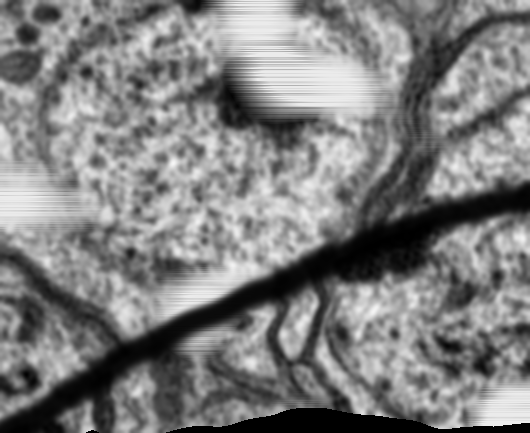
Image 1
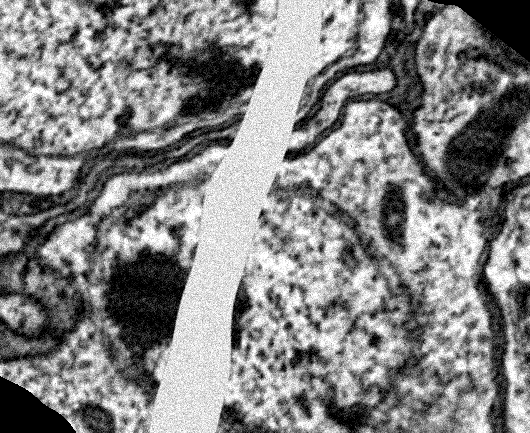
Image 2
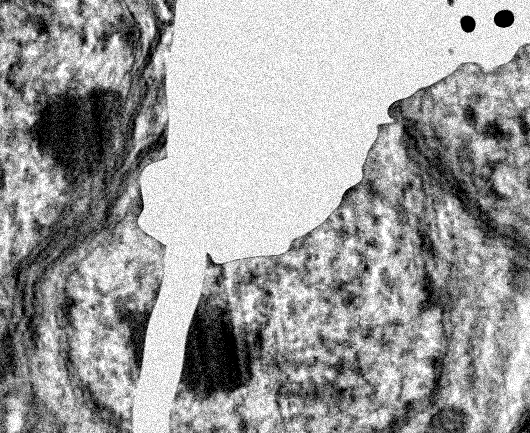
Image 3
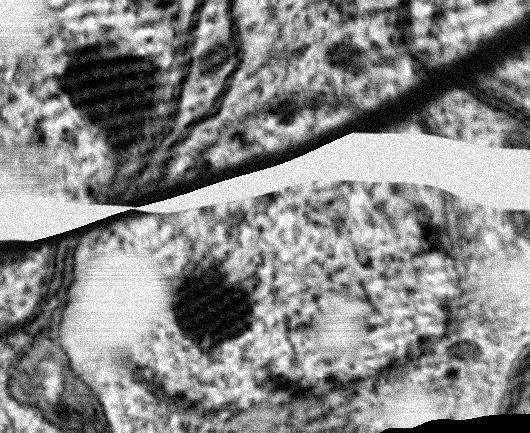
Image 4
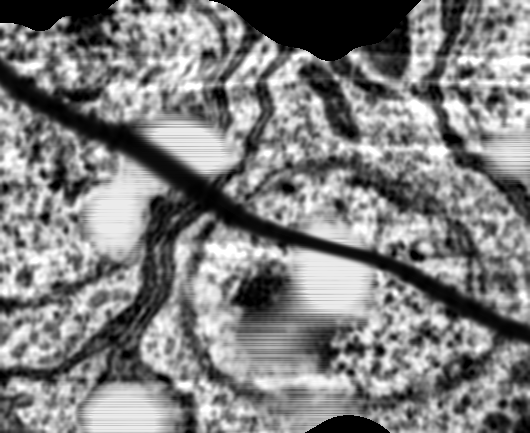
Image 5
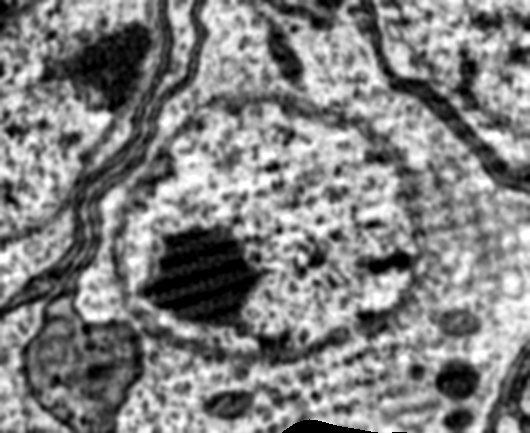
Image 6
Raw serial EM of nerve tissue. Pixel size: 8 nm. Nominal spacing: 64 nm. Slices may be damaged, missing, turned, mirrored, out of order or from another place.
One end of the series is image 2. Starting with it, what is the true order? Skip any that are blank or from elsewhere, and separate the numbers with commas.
2, 6, 5, 1, 3, 4

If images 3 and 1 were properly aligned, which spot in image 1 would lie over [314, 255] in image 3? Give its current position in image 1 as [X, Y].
[192, 211]

